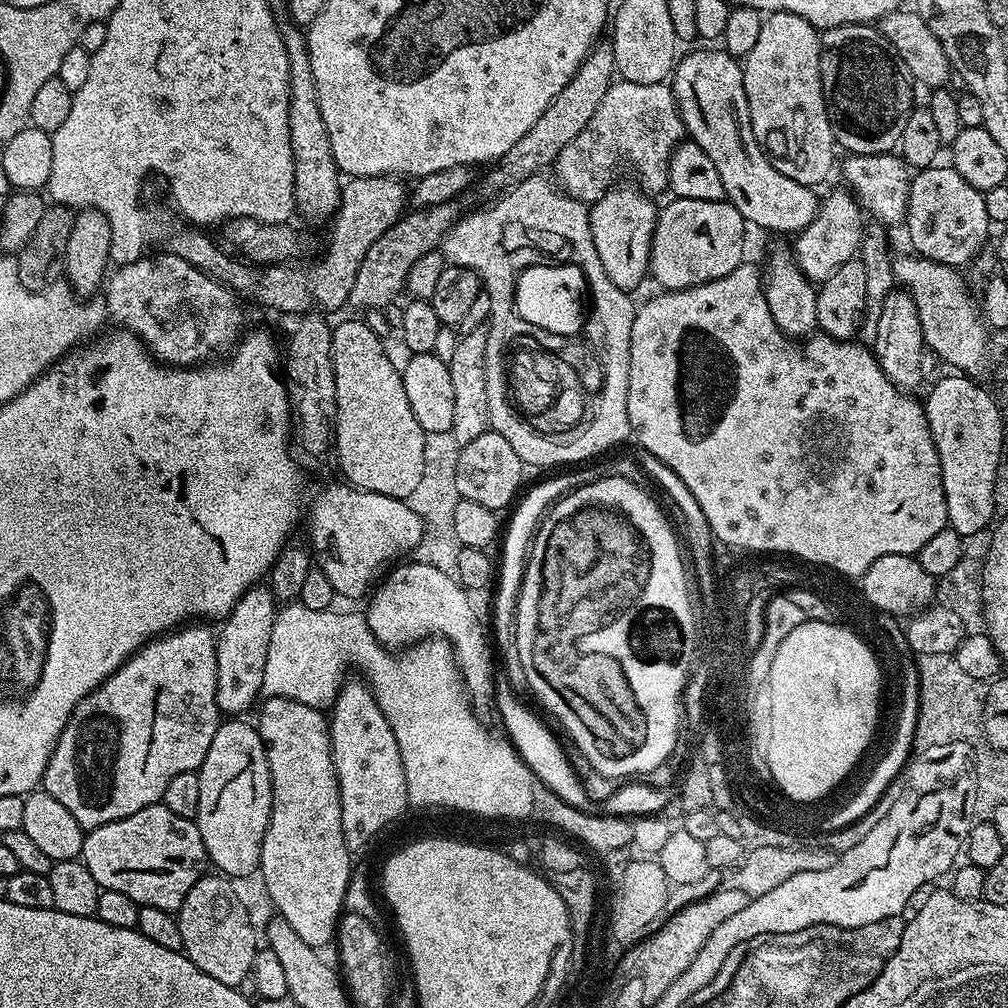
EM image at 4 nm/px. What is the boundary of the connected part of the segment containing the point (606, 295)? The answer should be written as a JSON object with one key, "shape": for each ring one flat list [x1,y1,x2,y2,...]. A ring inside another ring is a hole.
{"shape":[[543,175,531,176,531,178,526,182,522,182,522,186,512,188,508,193,499,197,499,199,493,203,496,204,493,208,480,208,477,212,470,213,469,216,468,213,461,215,460,219,457,220,456,225,454,225,454,227,448,231,447,236,444,237,442,245,445,261,447,261,448,264,457,264,458,266,469,268,470,270,477,272,482,281,483,291,488,292,490,296,490,310,492,314,489,316,486,323,488,330,488,341,486,342,486,400,489,403,489,429,500,434,502,438,506,438,510,446,513,447,514,454,518,454,518,458,522,458,525,465,532,466,532,464,537,464,540,468,548,468,551,464,564,464,560,466,576,466,581,462,591,461,588,460,591,456,600,456,607,450,607,448,612,448,615,444,622,443,626,438,629,439,630,429,628,426,628,411,626,410,626,394,628,393,628,363,630,362,630,330,634,326,634,318,636,317,637,310,637,305,635,303,632,304,631,298,628,297,631,295,629,295,625,289,614,286,614,282,610,282,610,276,606,274,606,270,602,267,602,262,599,261,598,250,594,247,593,235,590,234,589,230,589,209,587,208,587,205,581,203,580,200,574,199,572,196,564,194,550,180,548,182,545,178,546,177],[508,224,517,224,515,226,517,229,523,231,534,230,535,232,537,232,540,226,542,226,542,228,546,228,546,230,560,232,560,234,562,234,562,236,566,236,566,238,578,238,578,246,576,246,577,263,579,265,583,265,583,269,585,269,585,273,588,275,588,280,591,281,592,288,595,288,596,306,592,306,592,308,588,308,588,310,586,310,586,322,584,322,584,326,592,326,592,332,558,332,558,330,522,328,522,324,518,324,516,314,514,314,514,308,511,308,512,300,508,300,508,292,512,292,513,290,513,288,508,288,508,264,488,264,488,256,492,256,492,260,504,260,504,256,500,256,500,243,506,240,506,233,504,233,504,231,507,230],[586,380,606,380,602,398,598,398,598,400,596,400,596,394,594,394,594,396,588,396,588,392,596,392,596,390,590,390,590,388,586,386],[586,416,588,416,588,420,592,422,592,424,588,424,587,436,589,439,583,440,578,446,571,445,569,448,562,448,562,446,558,446,558,444,554,444,554,442,546,442,546,440,540,440,540,438,534,438,534,436,532,436,532,434,542,436,540,432,544,432,544,434,554,434,554,436,556,436,556,434,558,434,558,436,560,436,560,434,566,434,566,432,570,432,570,430,578,428,582,422,586,422]]}

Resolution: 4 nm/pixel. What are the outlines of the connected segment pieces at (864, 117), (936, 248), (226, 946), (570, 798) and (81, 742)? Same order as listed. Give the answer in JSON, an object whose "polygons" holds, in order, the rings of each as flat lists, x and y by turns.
{"polygons":[[[843,24,823,29,820,37,820,77,824,87,824,100,828,104,828,117,832,123,832,139,848,154,873,156,879,152,891,153,902,138,906,118,910,118,914,101,914,79,902,58,883,36,879,27,872,24]],[[940,167,922,168,913,175,906,217,908,240,912,243,911,251,923,256,925,260,961,266,960,264,970,263,979,254,980,247,986,242,989,243,989,219,986,214,986,202,984,193,979,192,974,186,970,186,970,182,966,182,966,178,962,178,962,174,958,174,955,168]],[[220,874,201,876,198,882,194,882,194,886,190,886,190,894,186,894,175,917,182,930,183,953,190,962,194,962,194,966,198,966,198,970,202,970,202,974,210,974,210,978,218,978,218,982,231,988,240,988,243,980,245,983,251,977,252,963,258,947,258,932,251,924,246,907,242,906,241,900,234,894,230,879]],[[503,674,497,675,494,680,494,708,504,719,504,728,507,739,510,741,517,754,524,759,524,764,532,771,535,779,550,788,554,794,562,798,566,804,584,812,591,813,594,805,586,798,586,792,582,790,581,783,578,782,577,775,574,774,573,767,570,766,569,759,566,758,565,752,561,748,561,744,557,742,557,738,552,733,552,729,548,728,543,719,538,715,535,716,526,705,524,700,512,691,510,682]],[[200,622,181,626,148,641,110,679,82,698,70,714,44,771,42,788,78,818,81,828,91,830,118,822,130,814,138,814,138,810,161,803,166,785,177,774,196,772,202,766,206,750,210,750,210,742,214,742,214,734,222,722,216,701,216,636,213,629,211,632,203,626,208,627]]]}

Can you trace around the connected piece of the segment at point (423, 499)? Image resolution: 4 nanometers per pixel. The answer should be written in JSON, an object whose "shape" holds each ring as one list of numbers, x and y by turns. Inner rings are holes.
{"shape":[[452,431,427,433,422,446,422,479,418,481,418,487,414,490,414,494,410,494,406,501,410,510,414,510,414,514,418,514,418,518,425,526,424,537,418,542,414,553,415,563,434,566,449,574,456,571,458,554,462,547,458,542,458,534,454,534,454,506,458,506,460,501,456,479,458,478,458,454,461,447,462,445,454,438]]}

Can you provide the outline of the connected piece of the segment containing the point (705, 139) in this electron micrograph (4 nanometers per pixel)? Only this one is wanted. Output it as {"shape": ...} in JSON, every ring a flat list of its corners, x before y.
{"shape":[[700,46,689,56,681,55,670,77,670,87,684,123,685,133,706,150,710,162,722,177,724,195,749,225,770,228,774,232,799,234,814,222,820,200,815,187,786,178,772,165,752,133,748,99,744,89,741,61,716,46]]}

